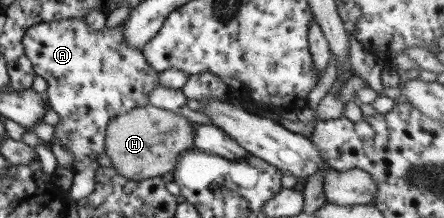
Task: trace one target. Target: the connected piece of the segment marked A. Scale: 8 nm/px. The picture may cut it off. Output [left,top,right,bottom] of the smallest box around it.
[22,17,160,202]

